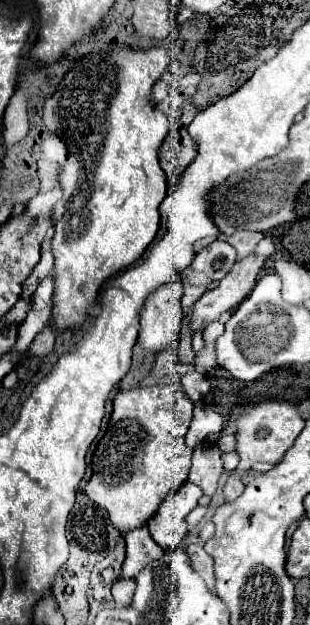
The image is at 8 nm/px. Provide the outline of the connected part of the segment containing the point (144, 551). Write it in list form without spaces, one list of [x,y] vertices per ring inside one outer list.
[[[141,525],[133,531],[129,531],[125,535],[125,543],[127,543],[127,557],[121,567],[121,573],[125,579],[135,579],[139,575],[139,571],[149,565],[149,561],[157,561],[165,553],[151,539],[147,525]]]

